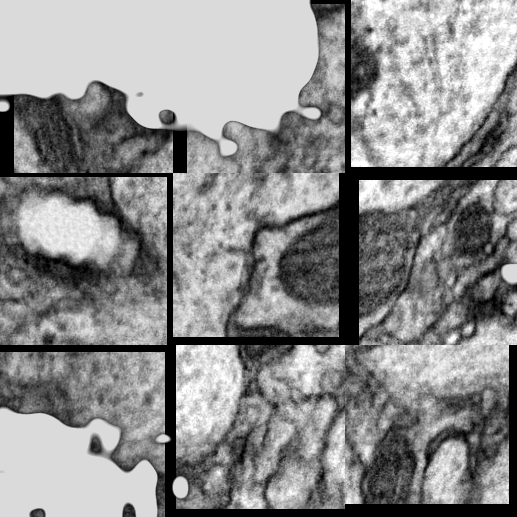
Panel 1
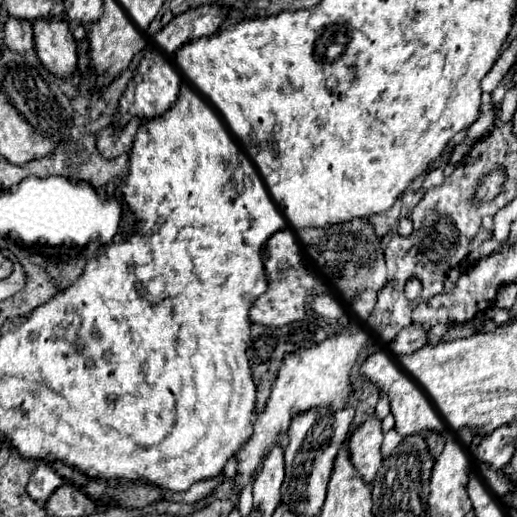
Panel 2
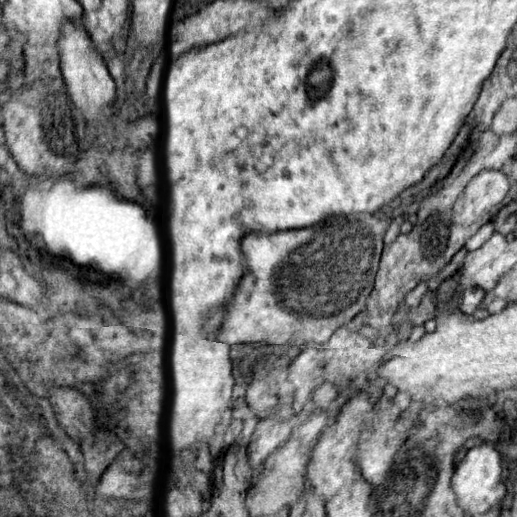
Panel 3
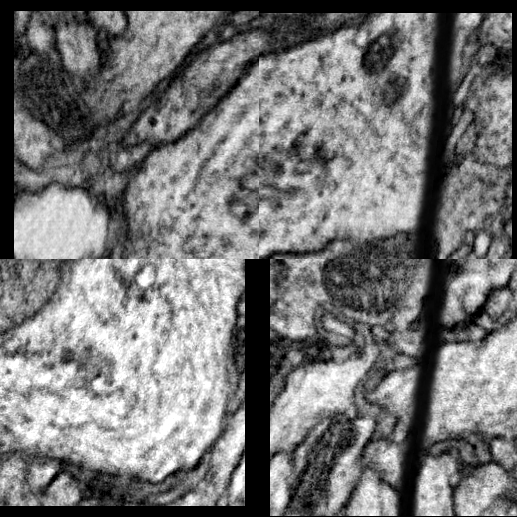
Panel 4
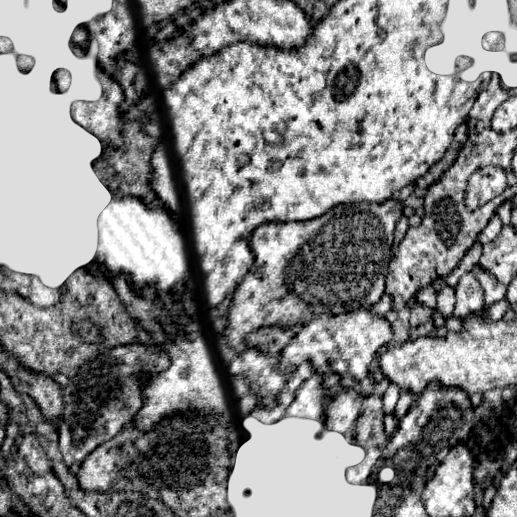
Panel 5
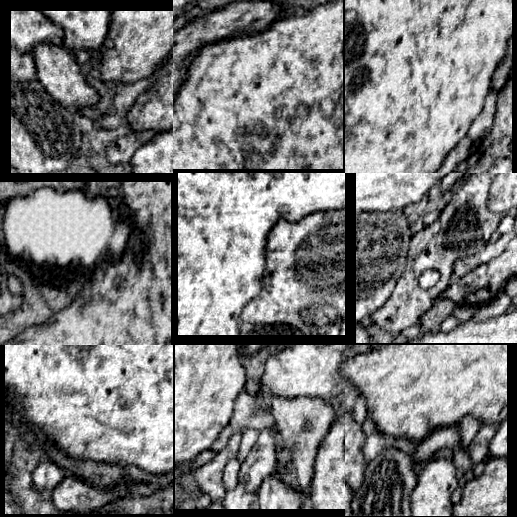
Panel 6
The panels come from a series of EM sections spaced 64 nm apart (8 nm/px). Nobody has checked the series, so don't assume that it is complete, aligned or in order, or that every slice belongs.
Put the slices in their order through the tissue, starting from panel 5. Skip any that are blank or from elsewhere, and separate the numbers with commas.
5, 3, 1, 6, 2, 4

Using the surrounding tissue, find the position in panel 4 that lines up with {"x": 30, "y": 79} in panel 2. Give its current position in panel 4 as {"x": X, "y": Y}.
{"x": 53, "y": 85}

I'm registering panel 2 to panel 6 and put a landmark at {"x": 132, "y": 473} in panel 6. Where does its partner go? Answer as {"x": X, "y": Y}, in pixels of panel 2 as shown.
{"x": 145, "y": 480}

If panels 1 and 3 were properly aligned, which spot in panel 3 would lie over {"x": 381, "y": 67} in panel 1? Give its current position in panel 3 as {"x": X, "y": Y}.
{"x": 337, "y": 74}

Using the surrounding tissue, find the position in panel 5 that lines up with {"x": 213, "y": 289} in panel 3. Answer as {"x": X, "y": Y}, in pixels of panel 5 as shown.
{"x": 215, "y": 292}

